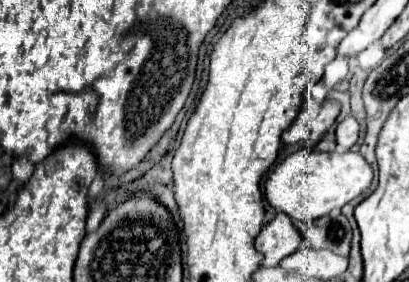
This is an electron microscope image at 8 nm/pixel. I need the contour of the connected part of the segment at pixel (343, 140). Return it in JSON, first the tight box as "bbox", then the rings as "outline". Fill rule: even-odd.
{"bbox":[336,116,358,148],"outline":[[[348,116],[336,126],[336,144],[344,148],[352,148],[358,140],[358,122]]]}

